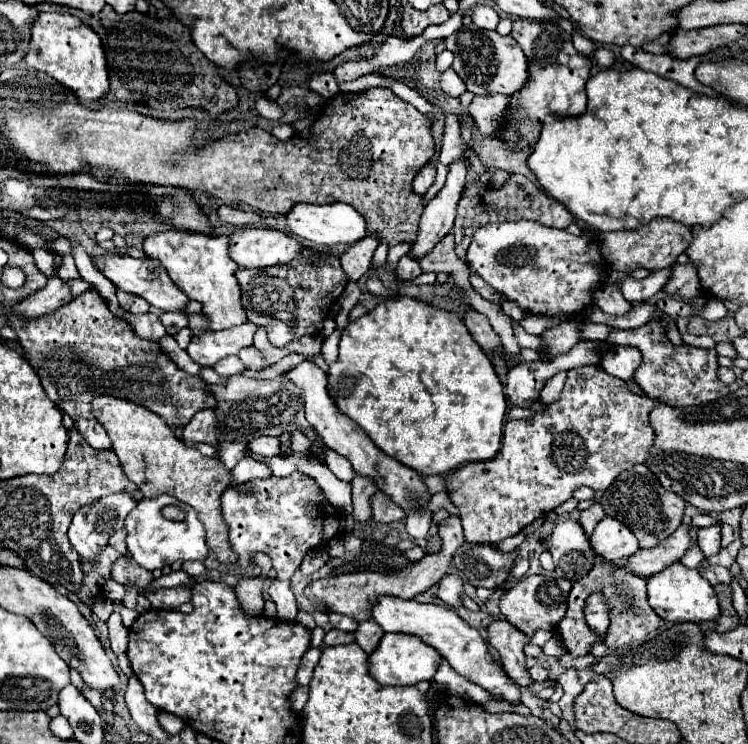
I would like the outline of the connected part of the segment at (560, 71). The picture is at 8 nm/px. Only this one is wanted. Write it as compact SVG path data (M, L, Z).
M515 19L511 37L521 45L523 53L529 59L529 83L525 83L525 87L517 91L517 95L509 97L507 127L501 129L495 137L501 139L509 151L517 153L525 145L531 147L537 143L547 115L577 117L585 113L585 83L591 73L591 59L577 53L573 49L571 35L553 23Z

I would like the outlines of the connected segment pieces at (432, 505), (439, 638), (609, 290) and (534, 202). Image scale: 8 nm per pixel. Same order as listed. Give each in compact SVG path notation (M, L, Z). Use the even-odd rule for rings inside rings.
M445 491L436 493L429 501L429 510L432 513L435 513L440 509L446 509L450 514L459 516L459 510L452 504L447 492Z
M385 595L373 605L373 619L383 627L387 633L409 633L417 635L423 639L427 645L435 647L447 661L449 665L467 681L483 687L489 691L489 695L497 701L507 701L507 703L521 703L521 693L515 683L505 675L501 663L495 659L495 655L489 651L487 641L479 635L475 627L465 623L453 609L447 609L445 605L425 605L419 601L405 601L397 597Z
M607 285L599 289L597 295L593 295L593 301L601 311L609 315L623 315L631 309L629 301L621 295L621 291L617 291L617 285Z
M513 175L503 187L499 189L489 189L487 185L469 185L463 191L463 197L457 207L457 217L455 217L455 253L459 259L465 261L465 251L471 243L473 233L491 221L521 221L521 219L531 219L537 221L545 227L555 227L555 229L567 229L573 223L573 215L567 211L565 205L557 203L557 199L545 195L531 179L525 175Z

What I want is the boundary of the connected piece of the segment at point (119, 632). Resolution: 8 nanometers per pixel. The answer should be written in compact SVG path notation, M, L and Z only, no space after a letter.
M117 611L109 617L107 627L109 627L109 643L111 643L111 651L113 651L115 655L125 653L125 647L127 647L127 643L129 643L129 631L127 631L127 627L123 625L121 615L119 615Z

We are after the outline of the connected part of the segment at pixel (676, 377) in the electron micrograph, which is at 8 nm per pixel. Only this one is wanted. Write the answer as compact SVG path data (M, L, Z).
M659 319L649 321L647 325L639 329L613 329L609 333L609 339L605 339L609 347L623 345L623 347L637 347L641 351L641 363L637 367L637 373L633 375L637 385L641 387L643 395L649 399L663 401L667 405L673 405L677 409L689 407L689 405L703 405L717 401L729 393L729 387L719 381L717 377L717 351L715 349L699 349L693 345L673 345L659 323Z

